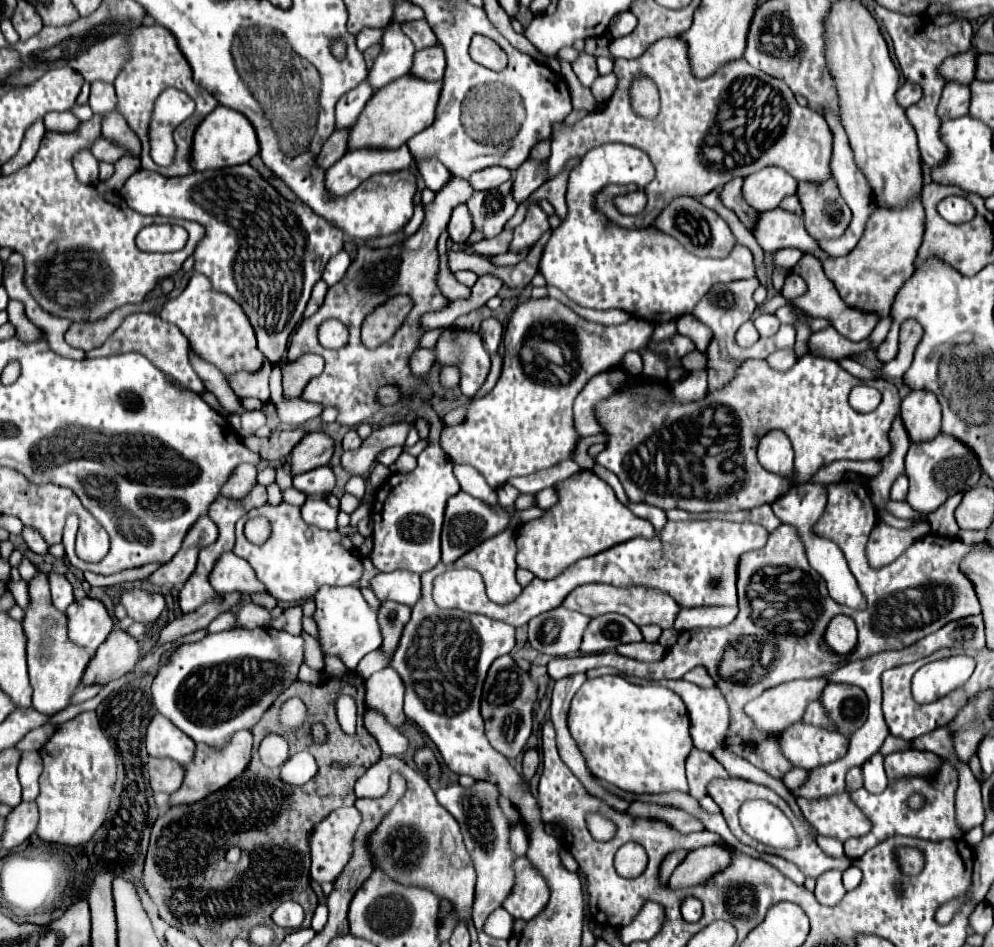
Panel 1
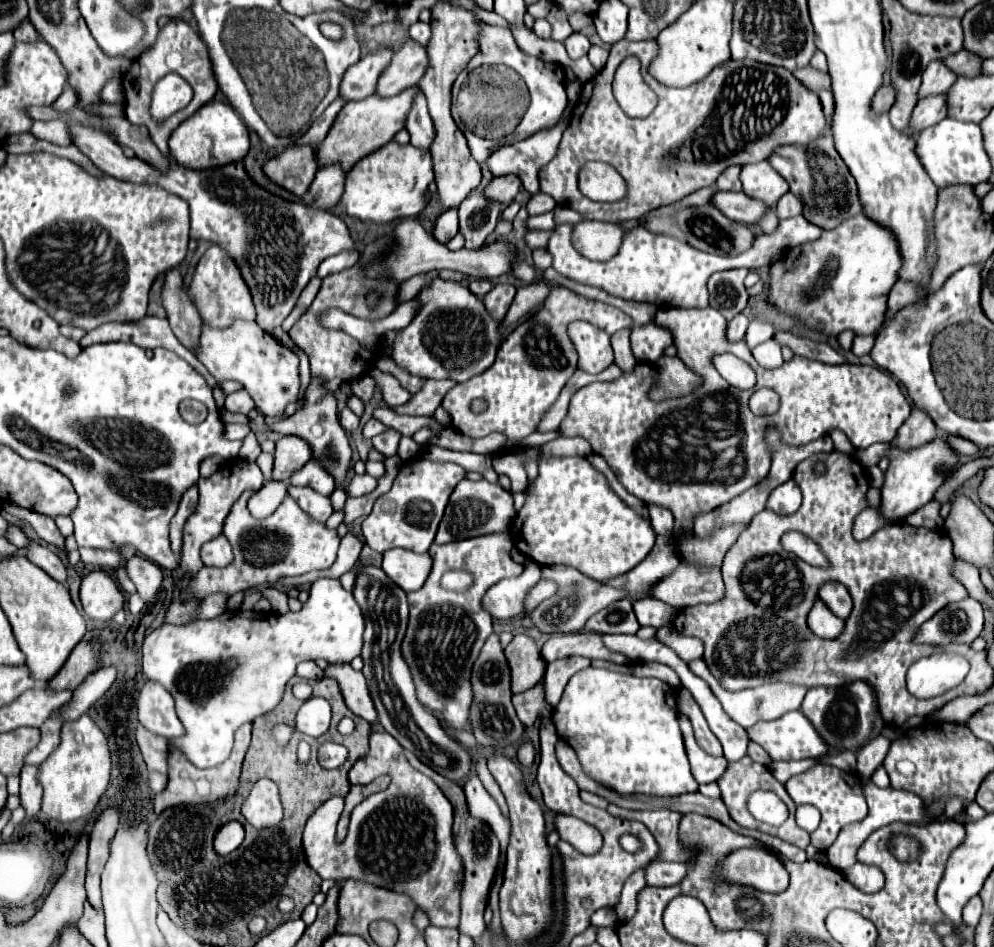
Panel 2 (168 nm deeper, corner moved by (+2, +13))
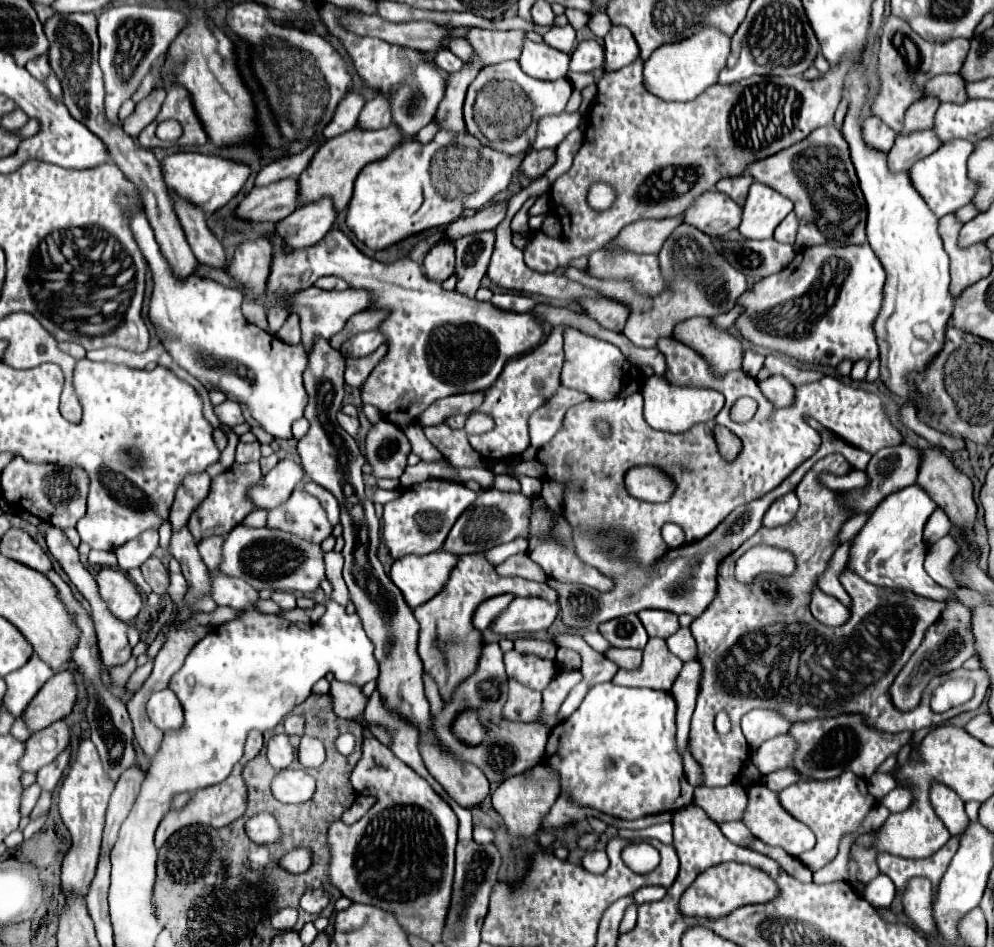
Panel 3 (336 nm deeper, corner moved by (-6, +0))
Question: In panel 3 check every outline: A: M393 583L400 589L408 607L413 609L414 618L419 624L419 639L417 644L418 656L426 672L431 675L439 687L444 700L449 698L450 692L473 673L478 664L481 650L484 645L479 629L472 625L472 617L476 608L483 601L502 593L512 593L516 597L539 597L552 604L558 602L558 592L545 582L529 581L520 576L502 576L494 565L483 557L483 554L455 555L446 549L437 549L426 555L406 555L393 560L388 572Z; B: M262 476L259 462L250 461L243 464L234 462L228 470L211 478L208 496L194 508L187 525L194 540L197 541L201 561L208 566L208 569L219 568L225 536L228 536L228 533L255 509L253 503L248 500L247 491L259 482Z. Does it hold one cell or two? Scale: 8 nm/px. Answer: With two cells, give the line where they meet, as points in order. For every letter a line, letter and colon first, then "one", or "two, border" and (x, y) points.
A: two, border (459, 556), (443, 587), (413, 610)
B: two, border (224, 537), (221, 535), (205, 536), (197, 542)

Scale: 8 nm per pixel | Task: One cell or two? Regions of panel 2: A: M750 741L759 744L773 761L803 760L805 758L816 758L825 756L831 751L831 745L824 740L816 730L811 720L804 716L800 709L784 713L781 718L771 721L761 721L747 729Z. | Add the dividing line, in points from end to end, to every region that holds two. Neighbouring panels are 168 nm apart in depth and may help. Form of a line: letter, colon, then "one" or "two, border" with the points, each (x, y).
A: one

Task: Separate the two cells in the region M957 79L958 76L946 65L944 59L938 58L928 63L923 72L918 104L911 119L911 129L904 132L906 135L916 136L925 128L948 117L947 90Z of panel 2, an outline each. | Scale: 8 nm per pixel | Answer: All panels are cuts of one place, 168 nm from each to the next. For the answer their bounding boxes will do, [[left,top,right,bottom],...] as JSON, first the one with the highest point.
[[919,59,958,98],[905,92,948,135]]

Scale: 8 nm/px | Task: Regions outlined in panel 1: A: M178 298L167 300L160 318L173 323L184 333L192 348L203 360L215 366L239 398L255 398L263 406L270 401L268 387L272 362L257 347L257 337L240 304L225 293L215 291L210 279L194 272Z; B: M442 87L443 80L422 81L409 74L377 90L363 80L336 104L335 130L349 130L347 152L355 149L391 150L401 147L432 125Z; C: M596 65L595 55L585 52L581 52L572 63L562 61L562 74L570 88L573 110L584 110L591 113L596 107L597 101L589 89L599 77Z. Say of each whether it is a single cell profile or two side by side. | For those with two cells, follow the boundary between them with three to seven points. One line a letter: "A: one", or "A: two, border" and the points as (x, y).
A: two, border (265, 358), (256, 371), (235, 371), (226, 376)
B: two, border (375, 90), (365, 102), (365, 105), (357, 115), (357, 119), (349, 129)
C: two, border (571, 63), (571, 70), (575, 76), (584, 87), (588, 88)

